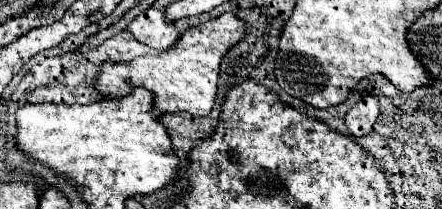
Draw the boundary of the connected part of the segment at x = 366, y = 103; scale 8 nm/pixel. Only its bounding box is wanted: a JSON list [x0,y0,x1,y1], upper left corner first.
[345,95,379,135]

